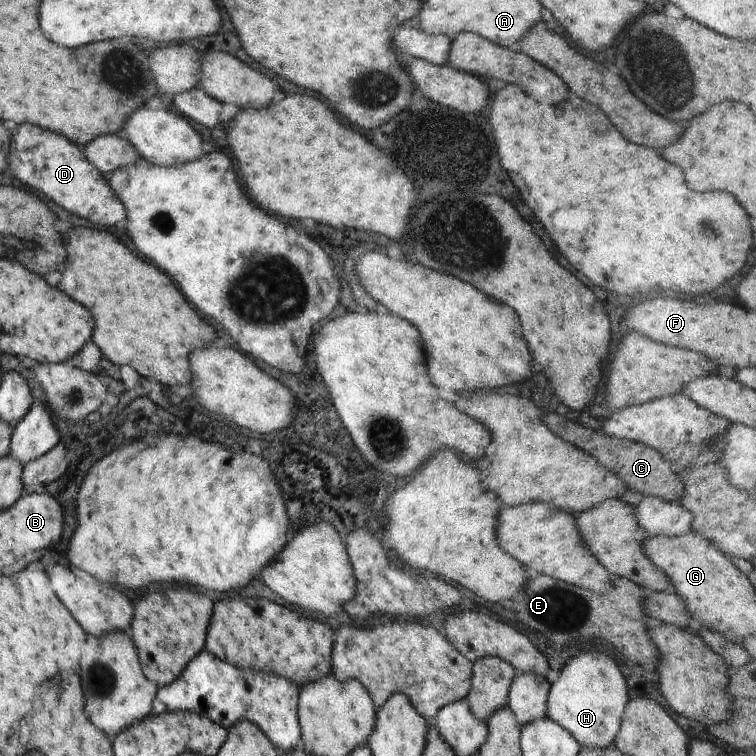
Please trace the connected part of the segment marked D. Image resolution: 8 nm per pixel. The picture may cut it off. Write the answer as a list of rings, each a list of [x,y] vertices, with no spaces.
[[[20,124],[12,132],[12,138],[16,140],[11,144],[12,154],[8,156],[8,162],[24,186],[42,192],[64,210],[100,226],[112,226],[128,218],[124,204],[108,186],[107,176],[84,156],[82,147],[65,136],[36,128],[34,124]]]

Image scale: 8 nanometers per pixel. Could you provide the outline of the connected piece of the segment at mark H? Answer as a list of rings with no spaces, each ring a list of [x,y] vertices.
[[[582,652],[572,657],[552,682],[547,695],[547,718],[564,728],[581,748],[604,749],[615,742],[626,702],[628,688],[615,662],[600,652]]]

